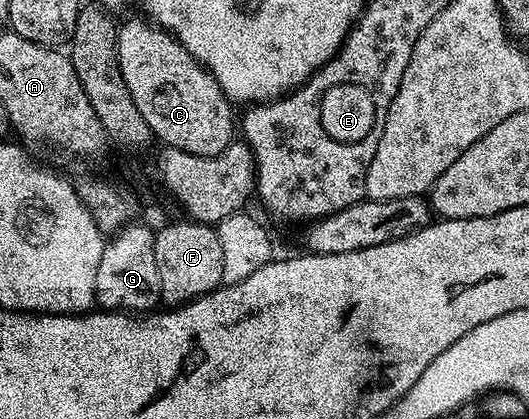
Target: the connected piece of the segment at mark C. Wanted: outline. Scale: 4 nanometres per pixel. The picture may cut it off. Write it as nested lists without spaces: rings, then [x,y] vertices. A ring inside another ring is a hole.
[[[139,18],[129,19],[117,30],[119,67],[129,88],[129,96],[133,96],[133,104],[137,104],[141,116],[145,116],[145,124],[149,124],[152,135],[158,141],[160,138],[160,143],[197,156],[217,156],[237,134],[236,119],[235,122],[231,119],[232,103],[223,95],[212,74],[172,34],[167,33],[161,26]]]

